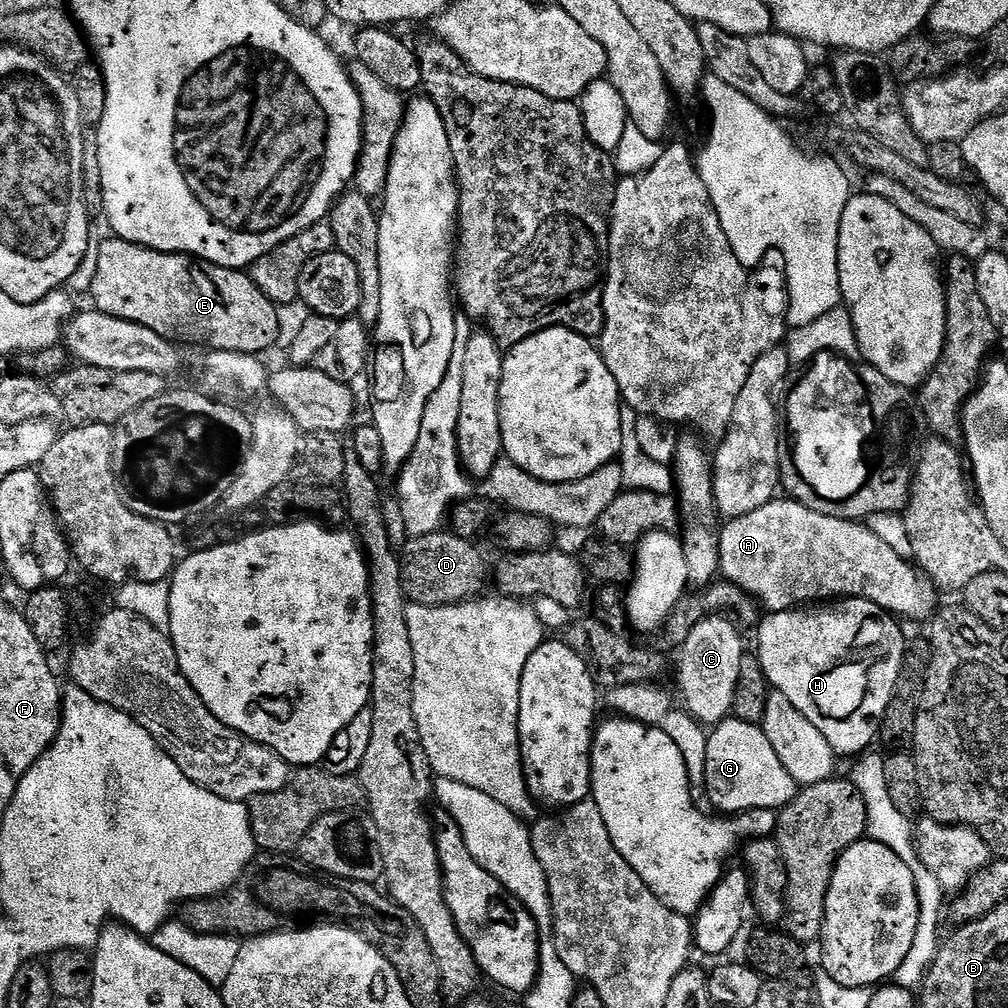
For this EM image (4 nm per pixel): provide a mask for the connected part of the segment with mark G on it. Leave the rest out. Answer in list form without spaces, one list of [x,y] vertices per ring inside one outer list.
[[[733,716],[720,721],[709,733],[706,750],[704,790],[715,811],[723,815],[740,815],[750,809],[779,811],[799,792],[800,785],[782,765],[774,746],[761,725],[742,722]]]

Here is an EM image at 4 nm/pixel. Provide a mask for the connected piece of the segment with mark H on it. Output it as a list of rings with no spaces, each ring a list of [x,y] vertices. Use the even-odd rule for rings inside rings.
[[[840,598],[823,606],[801,606],[791,612],[768,612],[754,632],[754,655],[759,658],[769,685],[786,694],[790,706],[830,742],[837,757],[856,758],[873,747],[886,706],[890,706],[890,698],[896,693],[906,647],[900,624],[901,621],[882,606],[855,598]]]

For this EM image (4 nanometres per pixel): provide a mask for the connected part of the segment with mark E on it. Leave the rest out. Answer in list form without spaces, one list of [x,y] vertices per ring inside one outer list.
[[[119,238],[111,239],[101,242],[94,257],[96,269],[90,297],[96,303],[93,304],[95,311],[134,322],[138,326],[146,326],[169,342],[177,340],[181,345],[201,344],[204,350],[214,352],[264,354],[268,347],[276,344],[277,305],[271,304],[266,294],[262,294],[262,290],[254,286],[247,271],[223,268],[209,260],[197,260],[187,254],[153,252],[150,248],[143,248],[141,244],[131,244]]]

